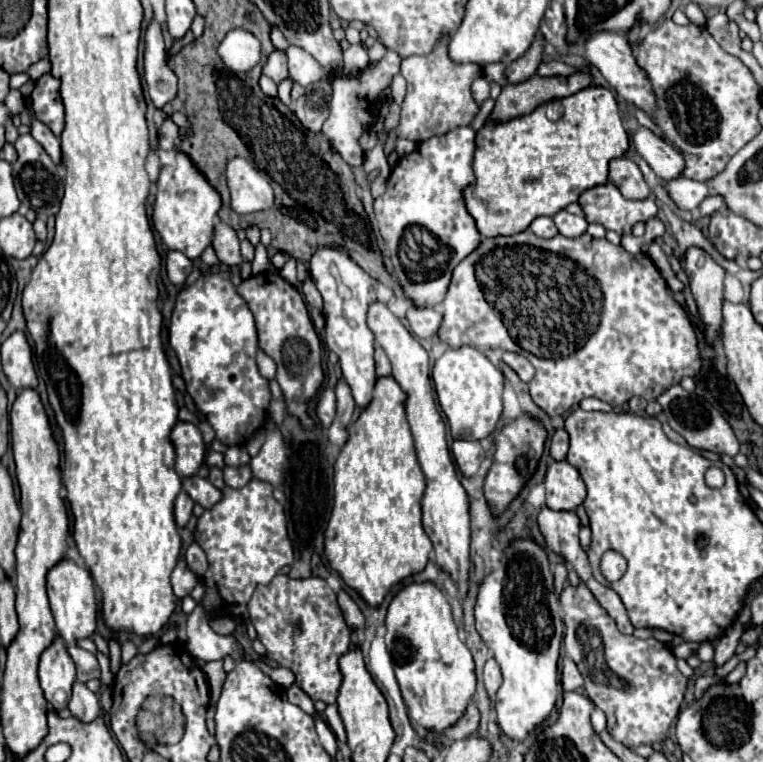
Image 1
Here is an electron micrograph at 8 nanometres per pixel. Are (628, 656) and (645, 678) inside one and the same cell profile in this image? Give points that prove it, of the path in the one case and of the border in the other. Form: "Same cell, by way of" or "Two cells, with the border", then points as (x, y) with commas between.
Same cell, by way of (625, 674)

